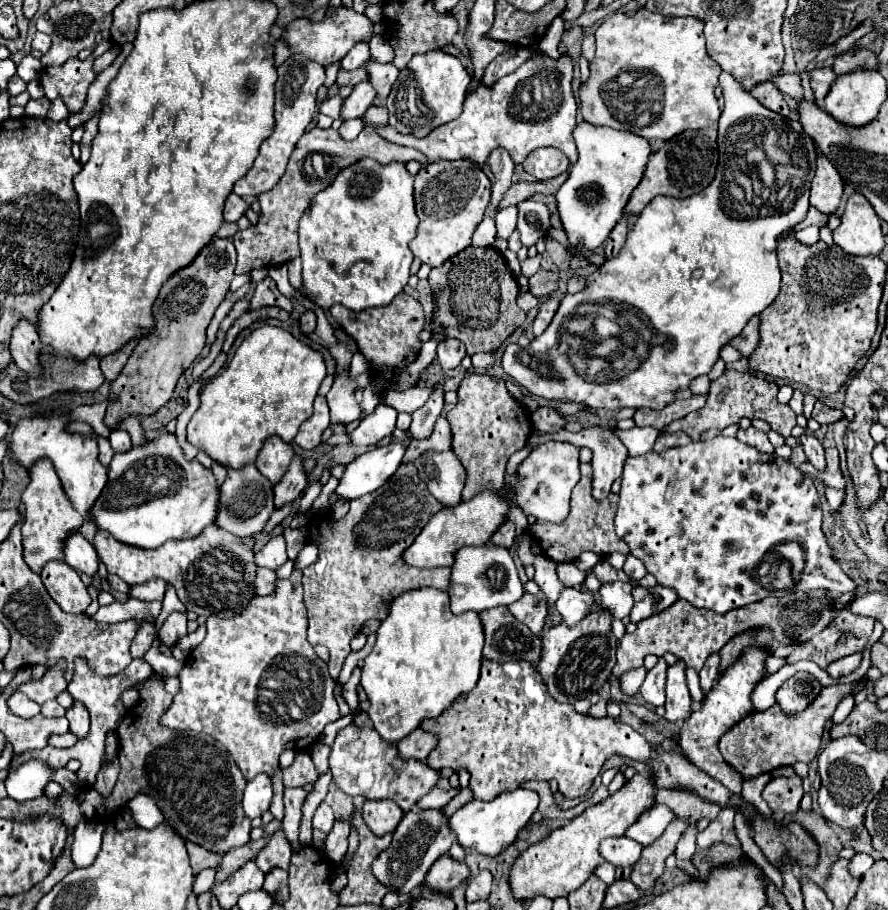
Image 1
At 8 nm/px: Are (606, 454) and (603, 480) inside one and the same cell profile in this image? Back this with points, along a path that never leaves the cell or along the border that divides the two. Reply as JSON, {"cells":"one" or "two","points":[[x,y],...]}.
{"cells":"one","points":[[606,479]]}

